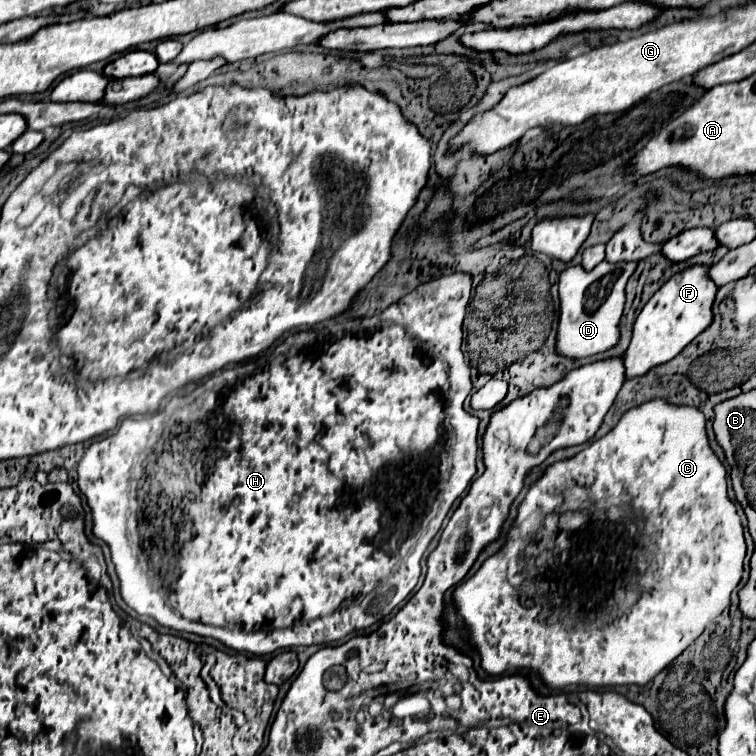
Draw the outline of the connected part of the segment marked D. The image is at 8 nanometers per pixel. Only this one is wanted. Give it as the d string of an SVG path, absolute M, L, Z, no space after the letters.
M605 260L593 270L585 270L579 266L567 266L559 278L559 298L561 298L561 316L559 316L559 350L563 356L585 358L597 352L605 352L613 348L619 340L619 318L623 314L625 304L625 284L631 272L635 270L635 262L623 264L607 264Z

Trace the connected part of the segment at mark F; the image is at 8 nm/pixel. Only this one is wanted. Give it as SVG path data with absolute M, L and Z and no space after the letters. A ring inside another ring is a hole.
M695 264L677 272L671 280L667 280L643 306L641 314L633 326L633 338L625 352L625 368L627 378L641 376L649 368L669 362L675 354L679 354L693 338L697 338L705 328L713 322L713 302L717 294L717 284L709 278L711 266Z

